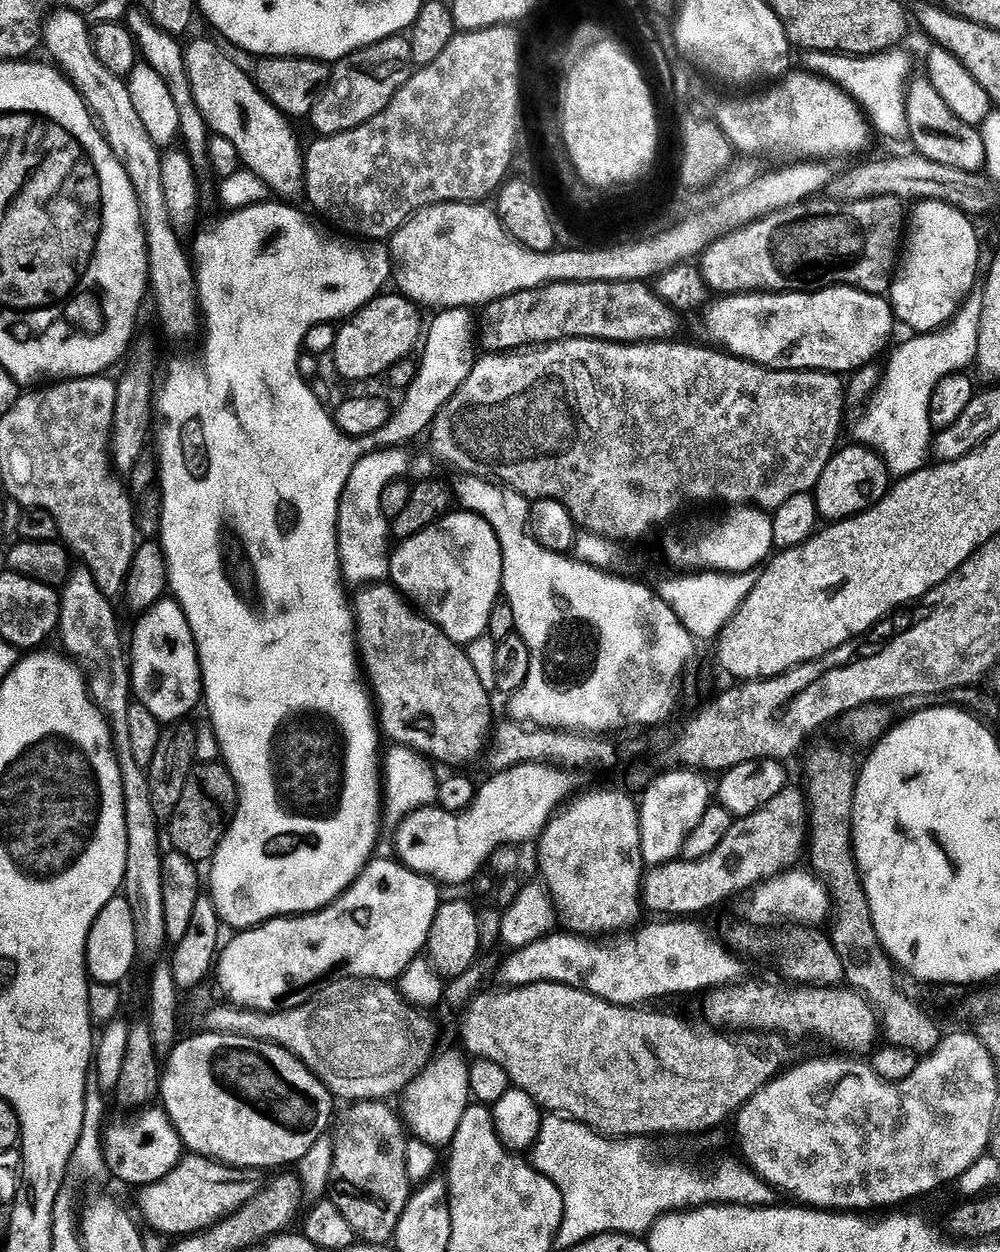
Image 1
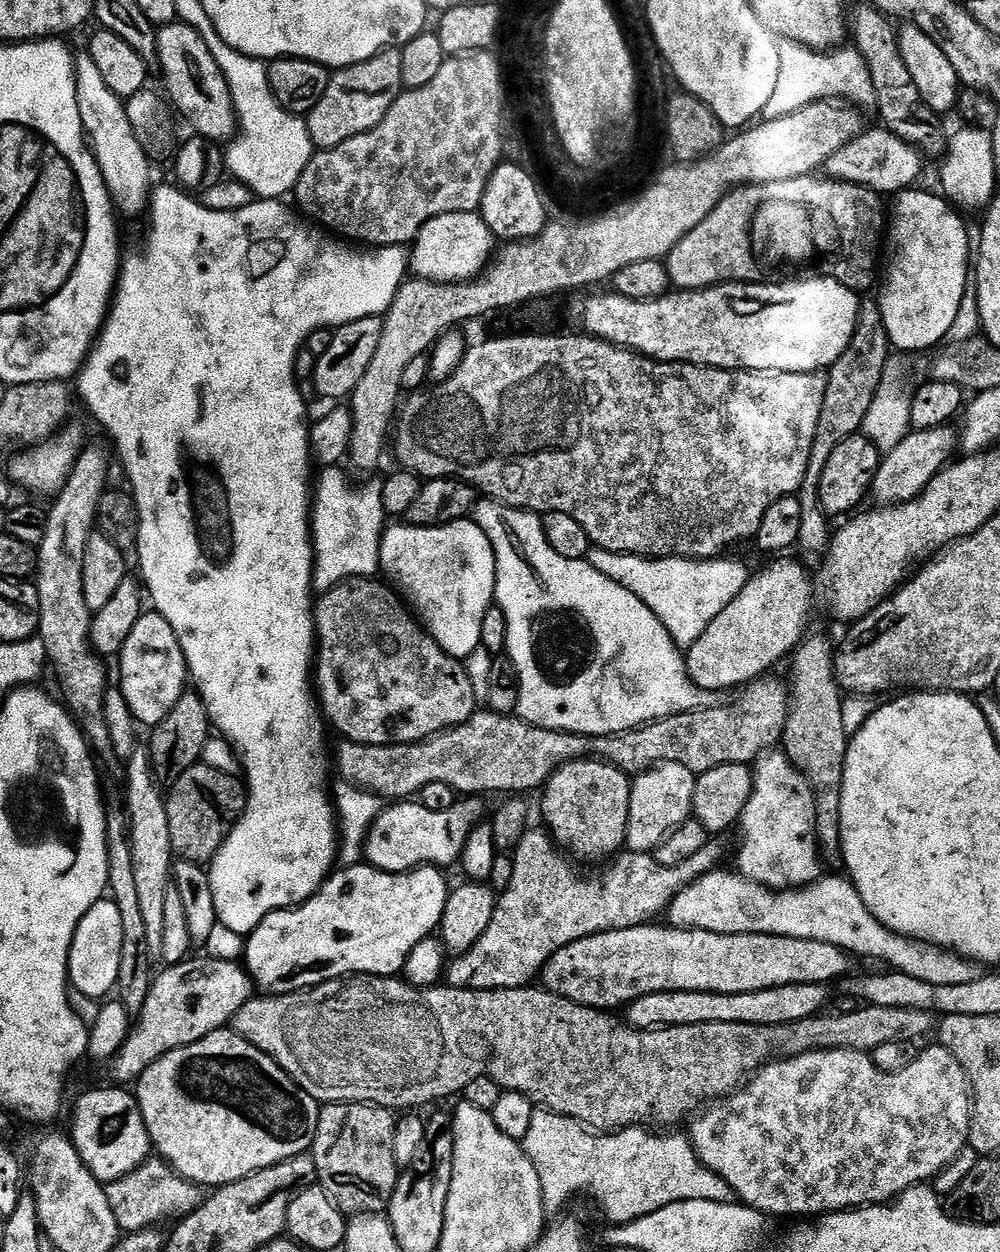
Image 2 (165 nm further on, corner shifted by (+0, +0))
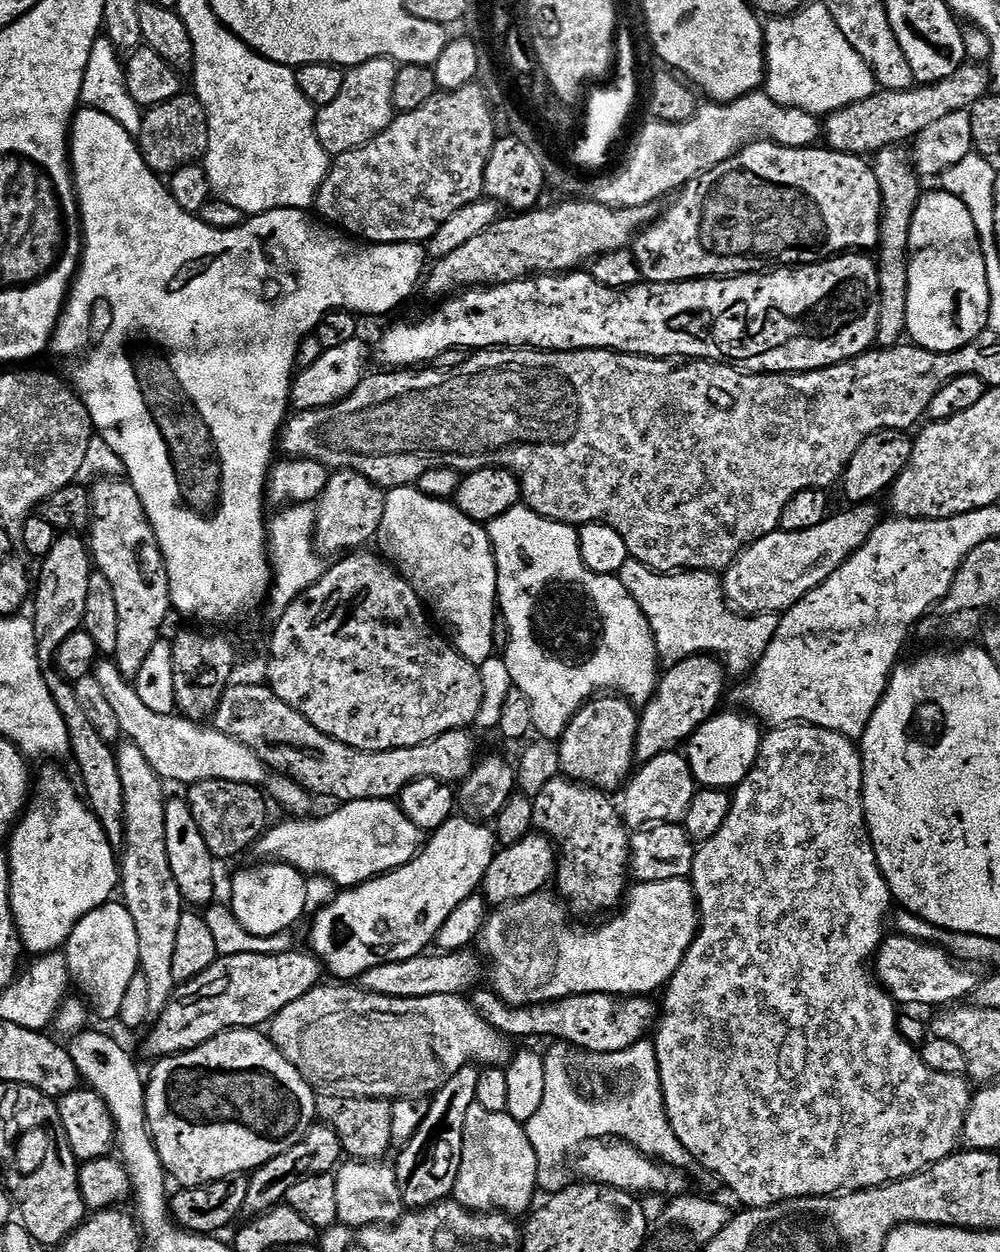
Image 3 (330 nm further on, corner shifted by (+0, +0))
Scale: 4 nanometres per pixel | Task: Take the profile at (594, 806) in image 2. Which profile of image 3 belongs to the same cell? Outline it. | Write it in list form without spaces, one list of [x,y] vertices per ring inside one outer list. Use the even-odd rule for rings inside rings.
[[[604,694],[587,701],[558,740],[561,773],[575,783],[612,794],[616,787],[619,789],[629,779],[633,771],[637,727],[637,709],[623,696]]]

